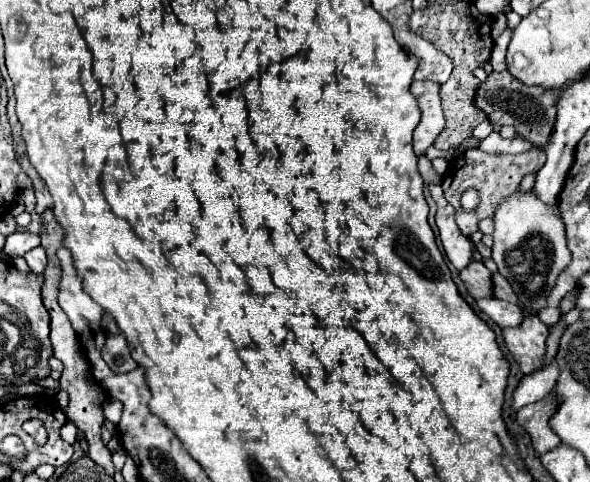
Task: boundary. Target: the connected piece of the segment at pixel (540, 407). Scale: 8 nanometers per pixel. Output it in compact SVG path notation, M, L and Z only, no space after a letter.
M546 395L544 399L526 405L516 413L516 421L532 437L532 447L538 457L542 457L542 453L548 453L550 449L556 449L560 445L560 437L554 435L554 431L548 425L548 419L556 409L554 405L556 405L556 397Z

